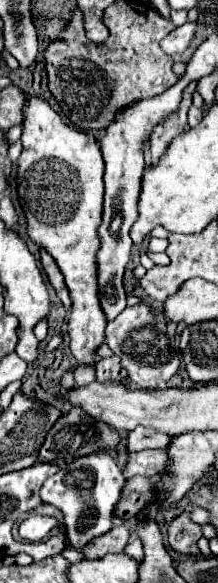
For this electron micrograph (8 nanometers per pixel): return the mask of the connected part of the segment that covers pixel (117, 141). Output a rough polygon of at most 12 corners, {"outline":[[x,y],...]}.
{"outline":[[185,86],[117,110],[101,138],[105,204],[99,298],[125,308],[129,230],[139,216],[151,130],[179,110]]}

